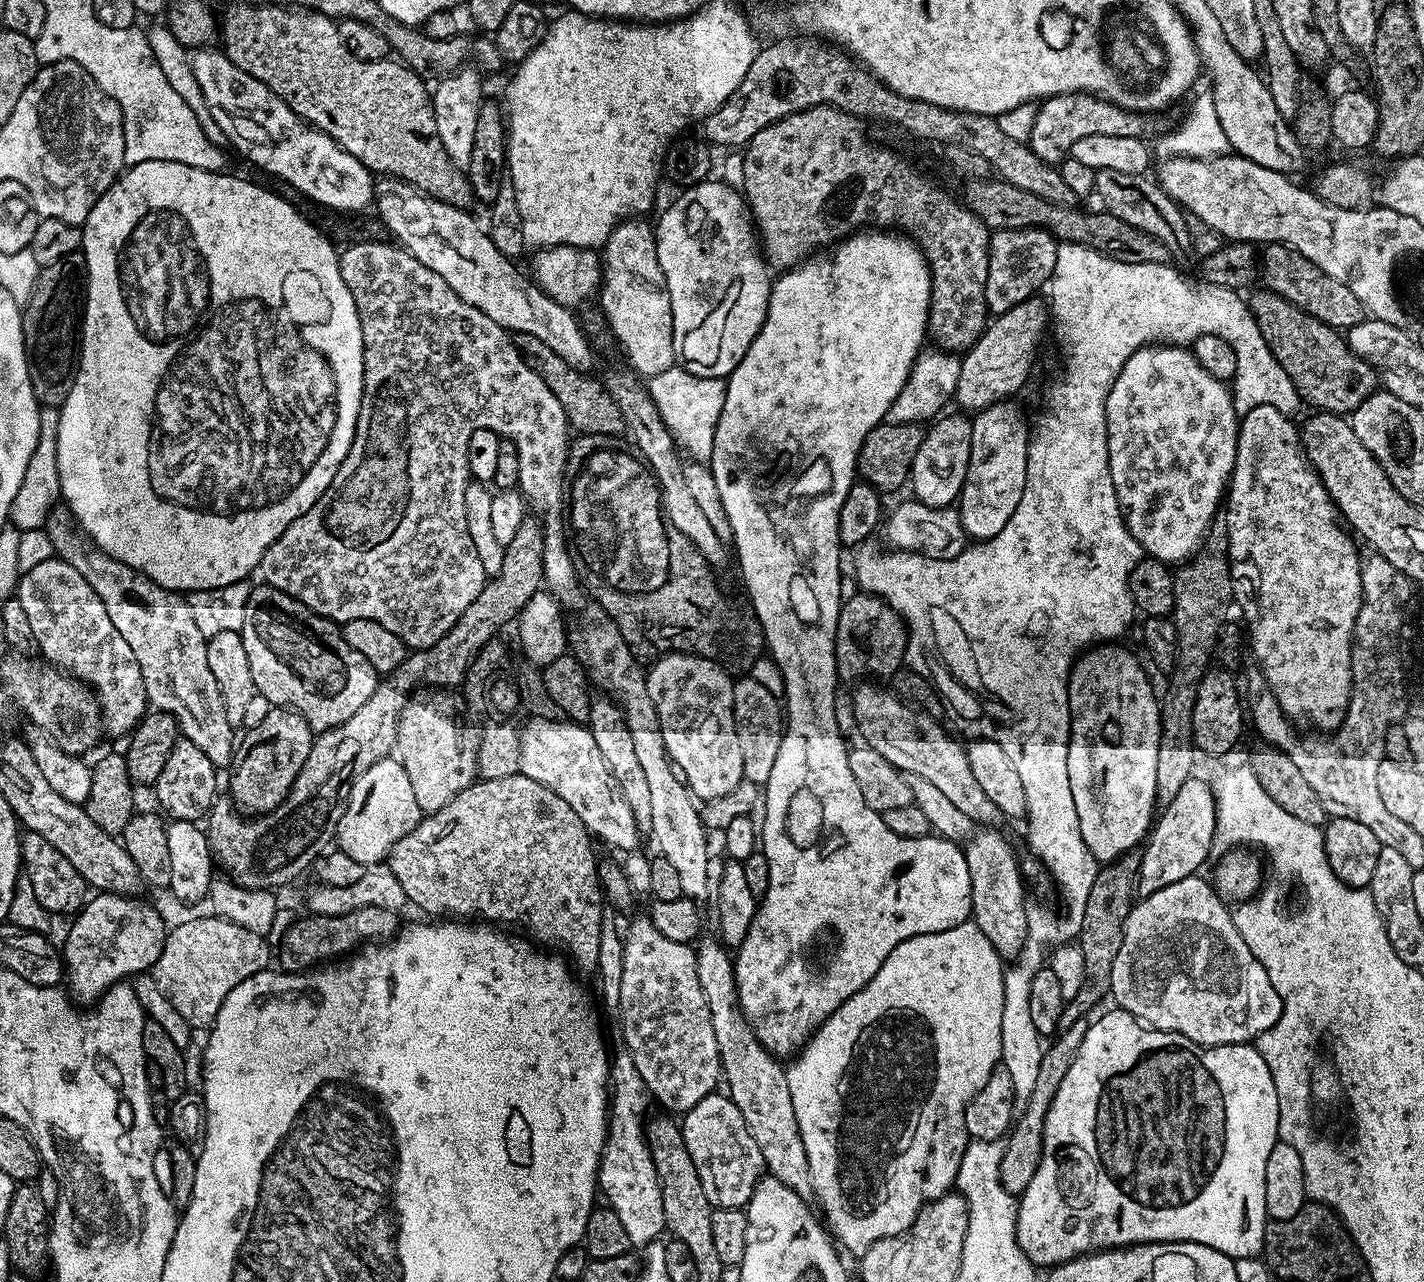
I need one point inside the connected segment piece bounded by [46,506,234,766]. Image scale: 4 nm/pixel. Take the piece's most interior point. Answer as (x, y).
(157, 623)

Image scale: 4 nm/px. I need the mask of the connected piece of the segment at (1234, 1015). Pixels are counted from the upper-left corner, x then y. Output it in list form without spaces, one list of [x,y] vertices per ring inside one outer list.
[[[1197,874],[1190,878],[1182,878],[1182,882],[1173,882],[1170,886],[1162,886],[1154,894],[1137,899],[1132,905],[1130,914],[1124,923],[1124,937],[1122,938],[1122,950],[1118,950],[1118,958],[1114,958],[1114,970],[1110,974],[1112,983],[1111,999],[1116,999],[1115,1003],[1128,1012],[1137,1020],[1145,1023],[1150,1028],[1157,1028],[1163,1032],[1173,1032],[1182,1034],[1190,1038],[1190,1042],[1203,1044],[1206,1048],[1213,1048],[1219,1044],[1247,1044],[1255,1041],[1256,1037],[1261,1036],[1266,1030],[1278,1022],[1284,1007],[1282,998],[1274,990],[1262,962],[1250,954],[1250,946],[1242,942],[1242,934],[1238,934],[1238,926],[1234,926],[1232,913],[1229,905],[1225,903],[1219,892],[1211,883],[1203,880],[1203,875]]]

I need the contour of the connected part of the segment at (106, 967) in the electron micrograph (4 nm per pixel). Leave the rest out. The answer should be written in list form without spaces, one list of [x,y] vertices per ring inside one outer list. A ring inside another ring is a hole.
[[[102,892],[93,895],[75,913],[73,920],[76,921],[68,928],[64,948],[62,944],[62,959],[66,969],[66,988],[77,1005],[88,1006],[99,1001],[113,984],[137,973],[147,973],[158,962],[169,929],[164,928],[158,909],[136,898],[132,894]]]

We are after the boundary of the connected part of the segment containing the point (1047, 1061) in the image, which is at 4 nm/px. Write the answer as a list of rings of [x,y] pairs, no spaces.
[[[1087,1019],[1074,1022],[1074,1026],[1063,1029],[1045,1047],[1044,1057],[1038,1066],[1038,1082],[1034,1082],[1034,1090],[1030,1090],[1030,1098],[1023,1101],[1022,1111],[1015,1117],[1002,1154],[1000,1177],[1002,1186],[1011,1196],[1019,1197],[1020,1193],[1026,1190],[1026,1186],[1030,1186],[1030,1178],[1034,1178],[1034,1170],[1038,1170],[1044,1145],[1044,1119],[1050,1110],[1050,1102],[1054,1102],[1054,1094],[1058,1094],[1058,1086],[1062,1078],[1066,1078],[1066,1070],[1070,1070],[1070,1062],[1074,1062],[1074,1054],[1078,1054],[1078,1046],[1082,1046],[1082,1038],[1086,1038],[1088,1025]]]

